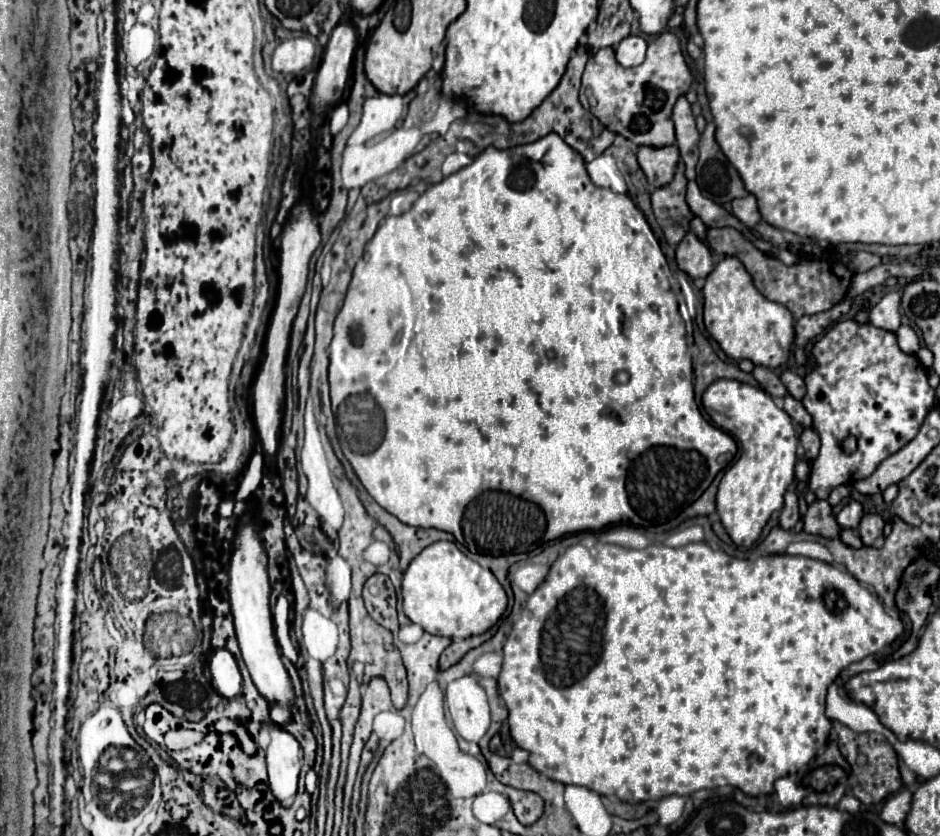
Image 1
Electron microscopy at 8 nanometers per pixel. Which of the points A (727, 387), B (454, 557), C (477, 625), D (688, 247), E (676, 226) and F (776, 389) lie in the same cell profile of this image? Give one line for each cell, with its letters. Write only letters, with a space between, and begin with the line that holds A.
A
B C
D
E
F

